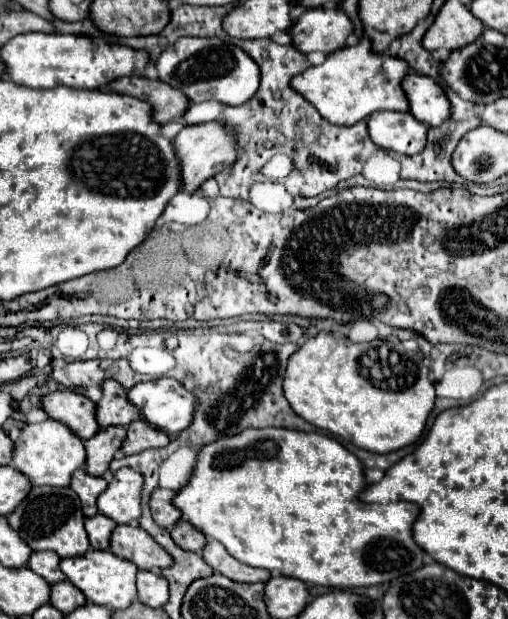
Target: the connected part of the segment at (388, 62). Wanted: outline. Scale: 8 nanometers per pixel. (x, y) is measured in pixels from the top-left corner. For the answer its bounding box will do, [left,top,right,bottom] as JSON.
[290,38,408,126]

